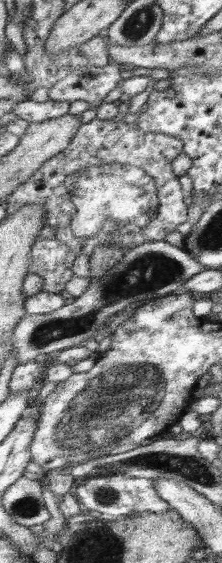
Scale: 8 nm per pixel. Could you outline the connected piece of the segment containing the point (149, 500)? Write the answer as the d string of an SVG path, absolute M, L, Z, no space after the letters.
M126 474L88 478L83 484L75 487L73 493L84 505L85 511L97 511L102 517L109 519L123 518L135 513L165 514L171 508L170 504L161 498L153 479L137 478Z

